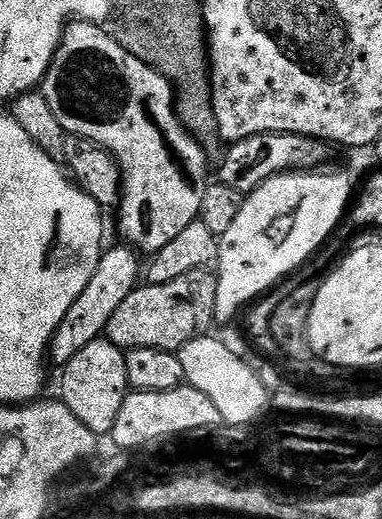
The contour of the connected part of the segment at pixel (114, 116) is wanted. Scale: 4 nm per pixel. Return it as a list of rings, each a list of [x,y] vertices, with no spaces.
[[[75,21],[68,26],[59,43],[59,52],[53,57],[47,76],[43,78],[41,94],[45,101],[49,101],[53,117],[57,117],[68,136],[87,139],[83,141],[106,149],[117,160],[121,168],[121,202],[117,212],[119,227],[128,239],[124,240],[140,252],[154,253],[165,249],[165,245],[169,245],[177,233],[182,233],[191,222],[200,218],[203,191],[191,184],[194,182],[189,178],[184,164],[171,150],[168,136],[151,120],[151,111],[147,108],[166,105],[168,84],[159,72],[127,50],[116,36],[114,39],[103,30],[107,29],[98,23],[86,21]]]

